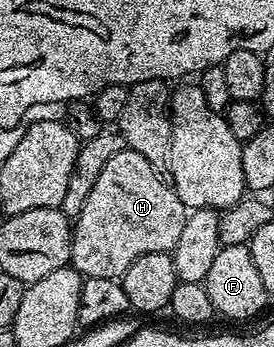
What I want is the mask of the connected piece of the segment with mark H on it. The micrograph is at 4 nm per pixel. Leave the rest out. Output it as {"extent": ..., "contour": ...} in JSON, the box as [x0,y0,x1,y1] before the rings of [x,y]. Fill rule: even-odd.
{"extent":[70,149,189,280],"contour":[[[124,149],[105,164],[105,169],[101,169],[81,213],[73,221],[70,266],[84,279],[109,277],[122,280],[125,269],[129,269],[137,257],[145,257],[145,253],[174,252],[188,214],[189,208],[183,204],[181,197],[177,197],[170,182],[153,165],[149,165],[141,153]]]}

